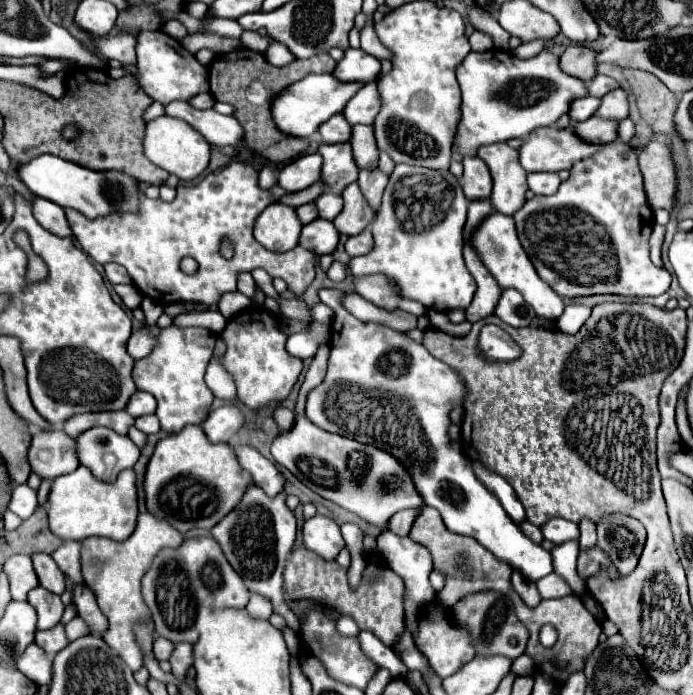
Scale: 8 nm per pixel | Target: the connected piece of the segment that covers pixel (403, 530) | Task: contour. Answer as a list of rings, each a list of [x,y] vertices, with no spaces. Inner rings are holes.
[[[416,508],[416,510],[404,510],[404,512],[398,512],[390,518],[390,530],[392,532],[398,532],[400,536],[406,536],[414,524],[414,518],[418,516],[418,510],[422,508]]]

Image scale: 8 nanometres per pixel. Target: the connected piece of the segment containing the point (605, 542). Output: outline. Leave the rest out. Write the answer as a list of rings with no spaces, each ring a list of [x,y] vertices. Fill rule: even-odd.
[[[610,514],[598,522],[598,546],[602,552],[608,552],[610,562],[622,574],[628,574],[636,568],[638,548],[644,548],[644,542],[646,530],[636,518]]]

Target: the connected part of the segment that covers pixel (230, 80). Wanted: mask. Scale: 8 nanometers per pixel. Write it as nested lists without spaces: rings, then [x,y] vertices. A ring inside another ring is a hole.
[[[230,52],[222,58],[216,58],[210,64],[210,92],[218,102],[228,102],[236,108],[236,118],[240,120],[240,124],[244,126],[244,146],[252,148],[254,152],[262,154],[264,158],[268,158],[270,162],[288,162],[294,156],[298,156],[300,152],[304,152],[310,144],[308,138],[296,138],[296,136],[286,136],[284,132],[278,132],[278,128],[274,128],[274,120],[270,116],[270,104],[274,100],[274,96],[278,92],[282,92],[282,88],[288,88],[290,84],[302,80],[306,74],[324,74],[324,72],[332,72],[336,68],[336,62],[332,60],[332,56],[328,52],[322,52],[318,56],[312,56],[310,60],[294,60],[288,68],[274,68],[272,64],[266,62],[264,54],[260,52]],[[262,80],[262,98],[266,102],[256,102],[256,88],[254,84],[260,84]]]

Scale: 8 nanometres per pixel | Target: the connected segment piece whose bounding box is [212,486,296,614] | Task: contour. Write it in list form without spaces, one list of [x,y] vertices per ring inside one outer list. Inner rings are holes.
[[[250,486],[240,504],[212,528],[212,536],[220,544],[230,566],[244,578],[246,588],[270,598],[278,614],[288,612],[282,590],[282,574],[296,540],[296,518],[286,506],[286,492],[268,498],[260,488]]]

